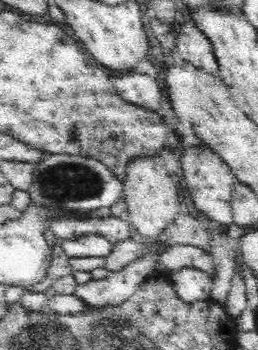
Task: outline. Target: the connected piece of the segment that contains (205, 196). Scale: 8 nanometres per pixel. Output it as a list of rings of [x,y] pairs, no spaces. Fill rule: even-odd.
[[[205,144],[187,147],[181,156],[182,181],[187,181],[187,189],[196,208],[207,215],[209,221],[219,227],[227,228],[234,224],[232,218],[232,191],[237,182],[236,175],[223,158]]]

